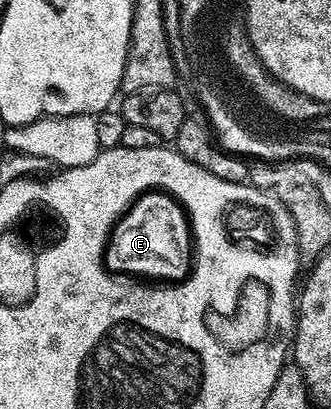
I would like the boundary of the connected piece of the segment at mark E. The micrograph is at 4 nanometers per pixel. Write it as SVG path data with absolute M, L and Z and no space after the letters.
M166 192L140 194L131 203L131 209L115 223L105 251L108 270L124 276L142 276L147 280L178 279L179 270L186 271L192 262L193 231L188 215Z

